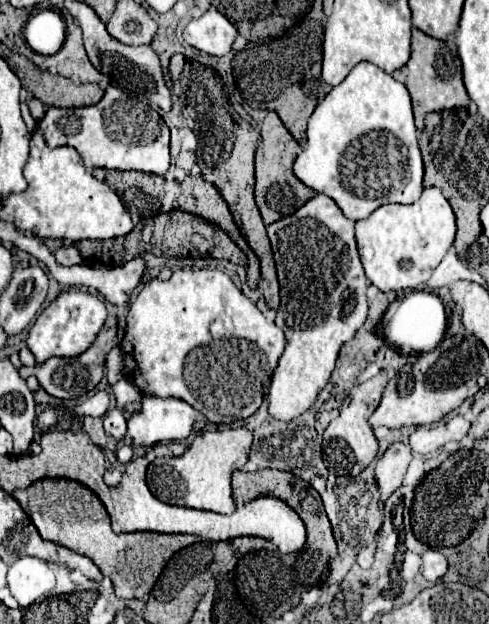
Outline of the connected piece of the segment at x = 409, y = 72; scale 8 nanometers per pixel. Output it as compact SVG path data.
M413 28L413 40L411 40L411 60L393 72L393 78L403 82L411 94L413 100L413 112L415 112L415 126L423 128L423 118L429 112L449 110L449 108L465 108L469 106L469 96L463 86L461 76L461 60L457 56L457 46L453 42L445 42L431 38L417 28Z

